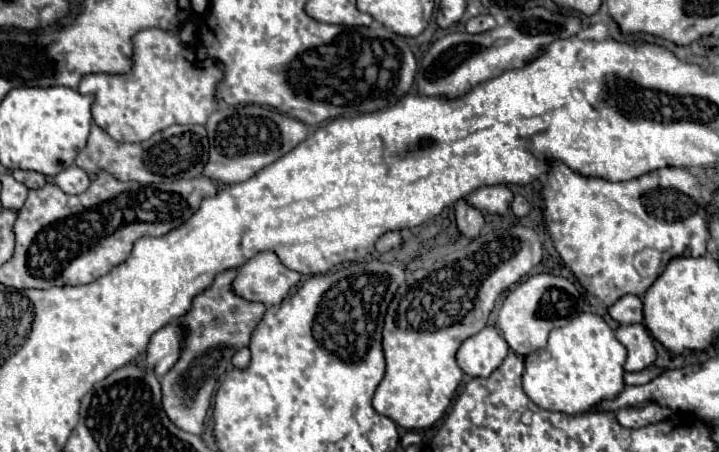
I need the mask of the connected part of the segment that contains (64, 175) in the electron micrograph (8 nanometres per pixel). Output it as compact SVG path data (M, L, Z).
M72 165L72 167L64 169L62 173L58 173L58 175L54 177L54 181L56 181L56 185L58 185L64 193L68 193L68 195L84 193L84 191L88 189L88 185L90 185L88 175L86 175L80 167L76 167L76 165Z

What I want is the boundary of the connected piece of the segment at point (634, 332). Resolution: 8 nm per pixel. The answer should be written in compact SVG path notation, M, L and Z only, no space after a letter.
M642 323L620 325L616 331L616 339L628 351L624 371L644 371L646 367L650 367L656 361L654 339L648 335Z

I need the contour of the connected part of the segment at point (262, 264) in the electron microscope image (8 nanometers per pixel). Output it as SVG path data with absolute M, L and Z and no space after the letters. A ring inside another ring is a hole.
M258 253L238 269L232 293L246 301L280 305L298 281L300 273L286 269L274 253Z

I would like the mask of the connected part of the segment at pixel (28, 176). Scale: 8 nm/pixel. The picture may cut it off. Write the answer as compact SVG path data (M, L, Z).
M18 169L18 171L14 171L12 175L14 175L16 181L24 183L28 189L40 189L40 187L46 185L44 175L42 175L42 173L36 173L36 171L20 171L20 169Z

